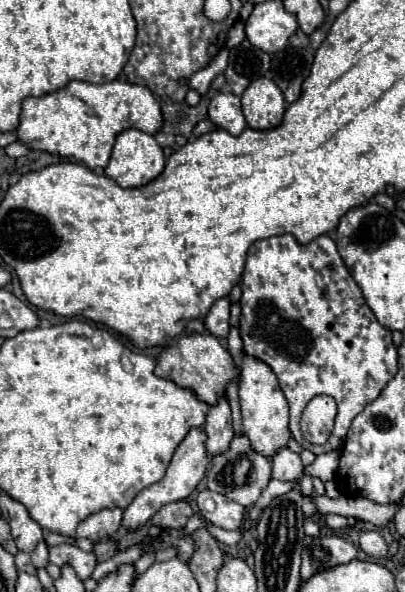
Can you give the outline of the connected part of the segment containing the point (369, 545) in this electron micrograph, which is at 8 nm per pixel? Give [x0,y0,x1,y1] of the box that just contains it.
[359,531,387,559]

